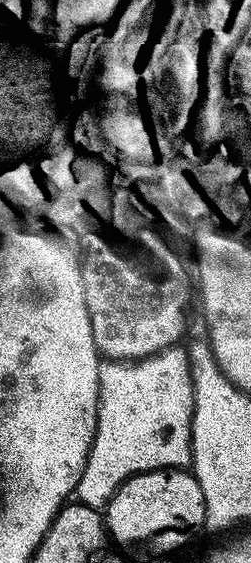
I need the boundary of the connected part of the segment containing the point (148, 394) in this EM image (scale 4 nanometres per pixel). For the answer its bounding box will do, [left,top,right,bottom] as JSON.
[74,346,194,509]

